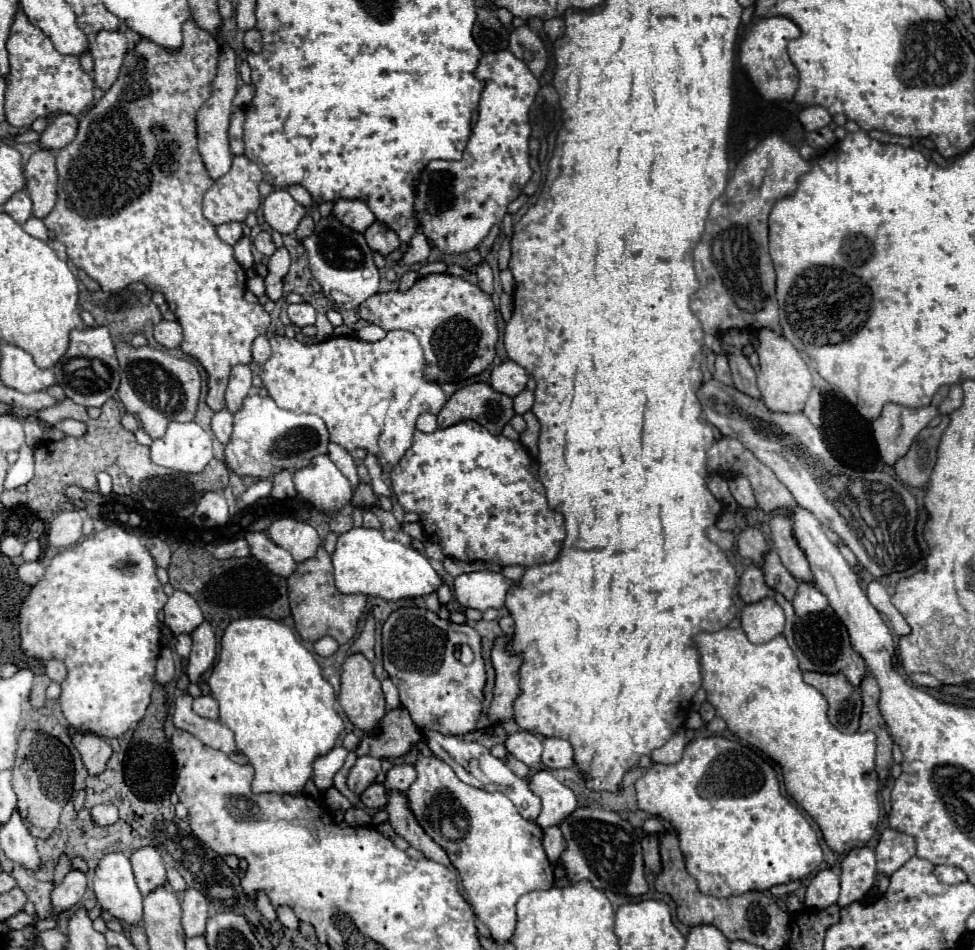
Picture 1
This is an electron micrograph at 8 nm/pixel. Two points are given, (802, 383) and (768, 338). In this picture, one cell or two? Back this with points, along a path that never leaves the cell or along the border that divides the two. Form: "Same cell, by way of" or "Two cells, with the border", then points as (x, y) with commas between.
Same cell, by way of (802, 376)

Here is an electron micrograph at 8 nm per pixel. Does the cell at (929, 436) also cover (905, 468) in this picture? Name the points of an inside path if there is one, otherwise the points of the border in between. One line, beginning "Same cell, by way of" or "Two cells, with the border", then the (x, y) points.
Same cell, by way of (921, 454)

